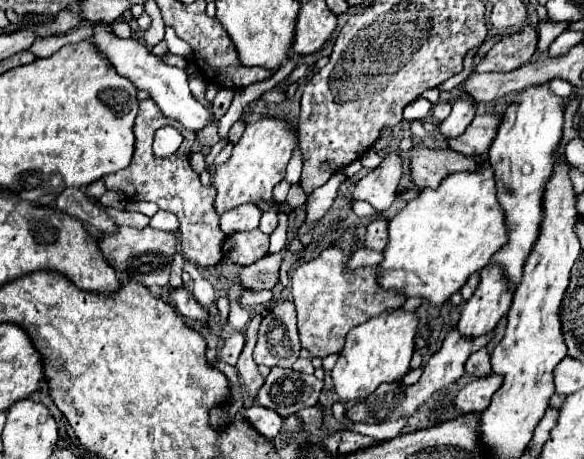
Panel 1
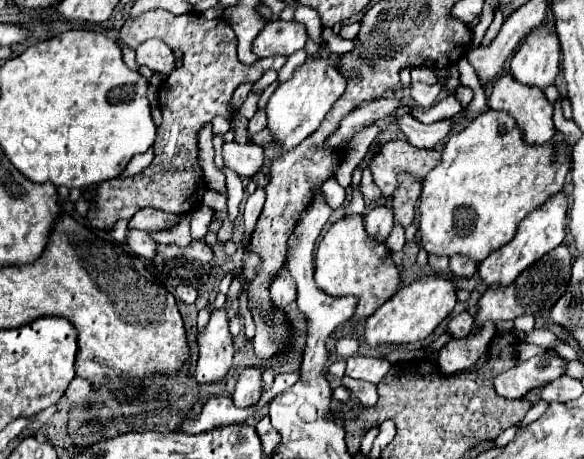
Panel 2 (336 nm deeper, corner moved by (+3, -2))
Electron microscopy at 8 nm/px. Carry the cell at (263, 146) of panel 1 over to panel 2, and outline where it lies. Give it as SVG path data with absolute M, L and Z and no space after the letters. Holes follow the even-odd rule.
M308 57L306 63L294 71L294 77L290 81L278 85L268 101L266 115L268 131L274 137L274 143L280 147L280 153L292 151L320 127L326 113L332 109L332 103L344 93L344 87L344 77L326 57Z

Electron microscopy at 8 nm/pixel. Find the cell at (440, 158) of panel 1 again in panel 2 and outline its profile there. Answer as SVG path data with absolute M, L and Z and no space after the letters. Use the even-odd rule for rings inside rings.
M388 141L380 147L370 163L374 183L388 199L398 187L398 175L408 173L414 179L424 179L440 163L436 149L416 149L406 141Z

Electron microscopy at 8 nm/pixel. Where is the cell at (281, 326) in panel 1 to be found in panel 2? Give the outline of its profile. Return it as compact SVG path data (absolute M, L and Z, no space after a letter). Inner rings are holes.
M262 367L242 369L234 395L232 395L236 407L248 407L248 405L258 403L258 399L262 397L262 373L264 373Z

